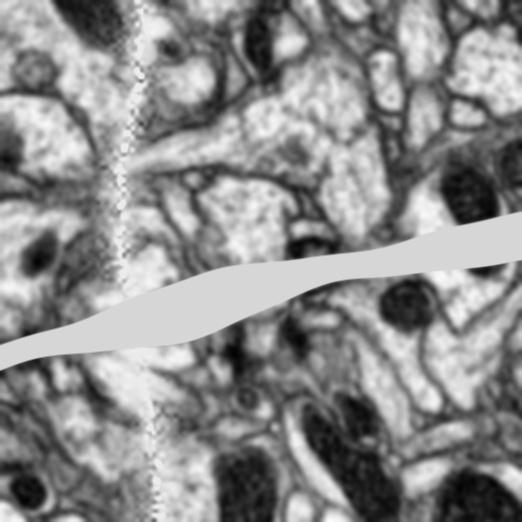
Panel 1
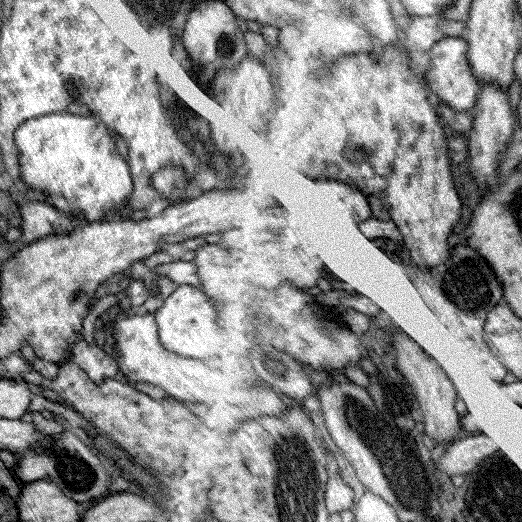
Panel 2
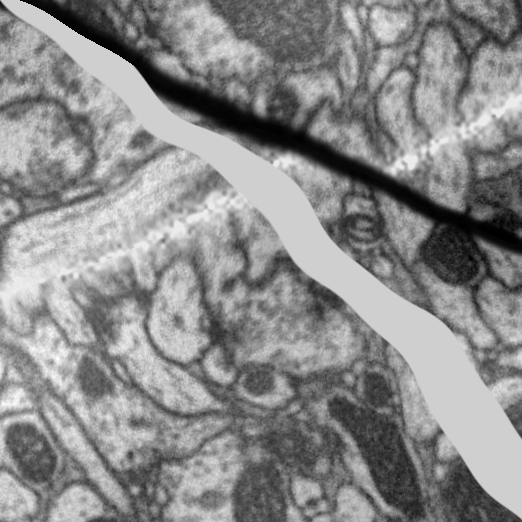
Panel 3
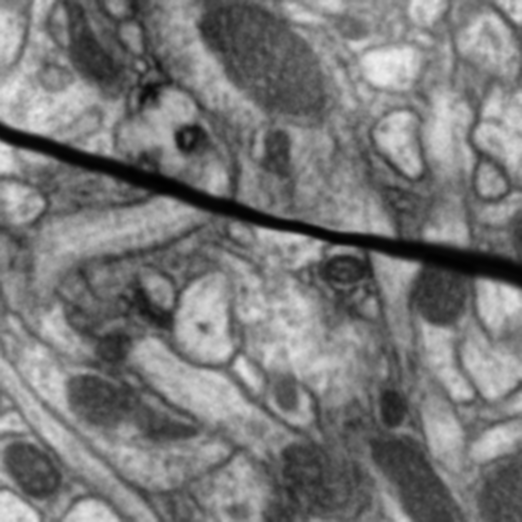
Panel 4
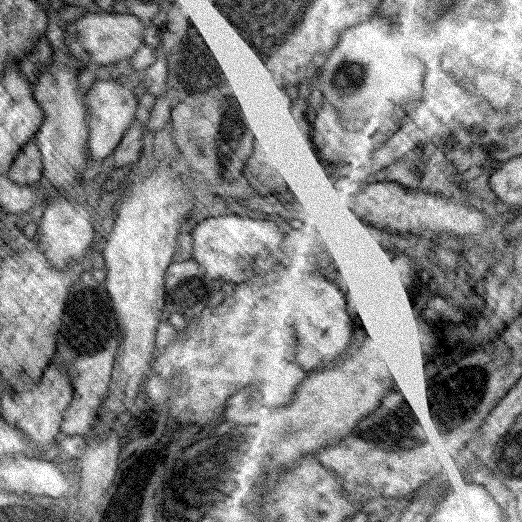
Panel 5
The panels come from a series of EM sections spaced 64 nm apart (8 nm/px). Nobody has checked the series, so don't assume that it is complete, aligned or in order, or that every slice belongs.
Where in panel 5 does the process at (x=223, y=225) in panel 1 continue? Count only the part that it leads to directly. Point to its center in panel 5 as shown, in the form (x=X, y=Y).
(x=233, y=247)

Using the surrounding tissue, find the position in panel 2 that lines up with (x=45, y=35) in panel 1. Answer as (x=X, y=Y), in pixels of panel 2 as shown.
(x=87, y=47)

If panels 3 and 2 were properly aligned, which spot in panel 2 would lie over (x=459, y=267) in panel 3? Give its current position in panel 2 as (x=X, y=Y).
(x=476, y=297)

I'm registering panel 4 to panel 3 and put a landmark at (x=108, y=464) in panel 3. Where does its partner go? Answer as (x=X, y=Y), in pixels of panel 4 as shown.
(x=124, y=475)

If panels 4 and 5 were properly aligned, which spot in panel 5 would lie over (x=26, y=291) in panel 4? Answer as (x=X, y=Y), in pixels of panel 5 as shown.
(x=516, y=267)

